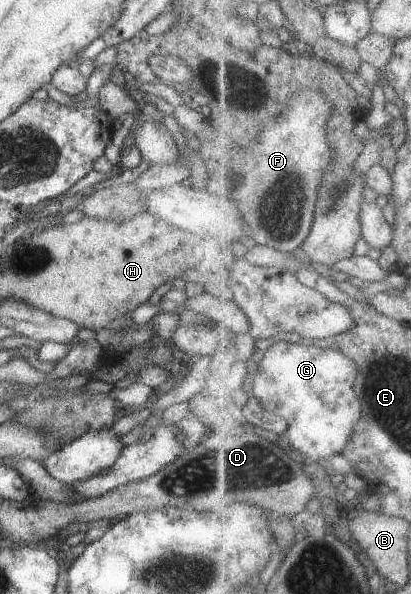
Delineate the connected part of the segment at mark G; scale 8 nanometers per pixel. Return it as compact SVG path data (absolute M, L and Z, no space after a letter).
M279 340L270 346L255 369L255 393L259 401L268 411L289 421L289 440L301 457L325 464L331 457L342 455L347 450L351 439L354 439L359 421L363 419L363 401L355 391L355 383L359 377L359 365L355 363L355 359L351 359L343 351Z

